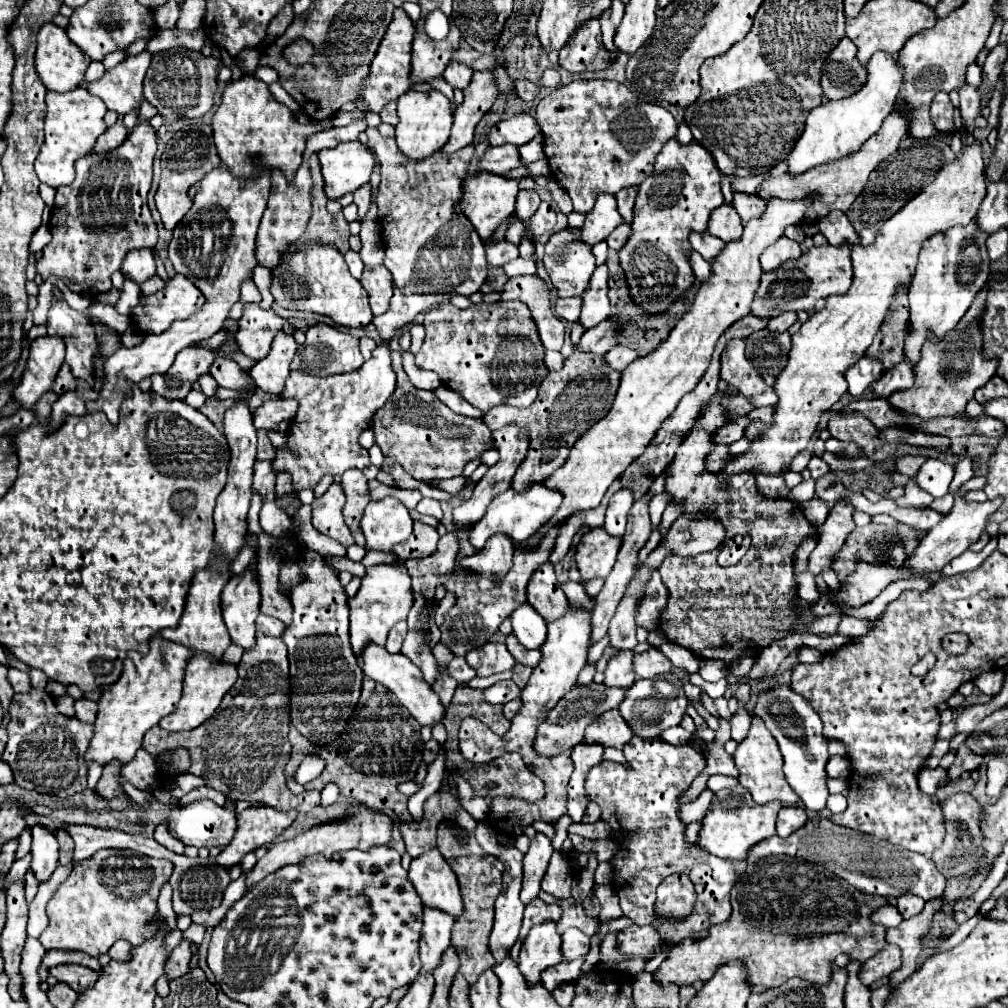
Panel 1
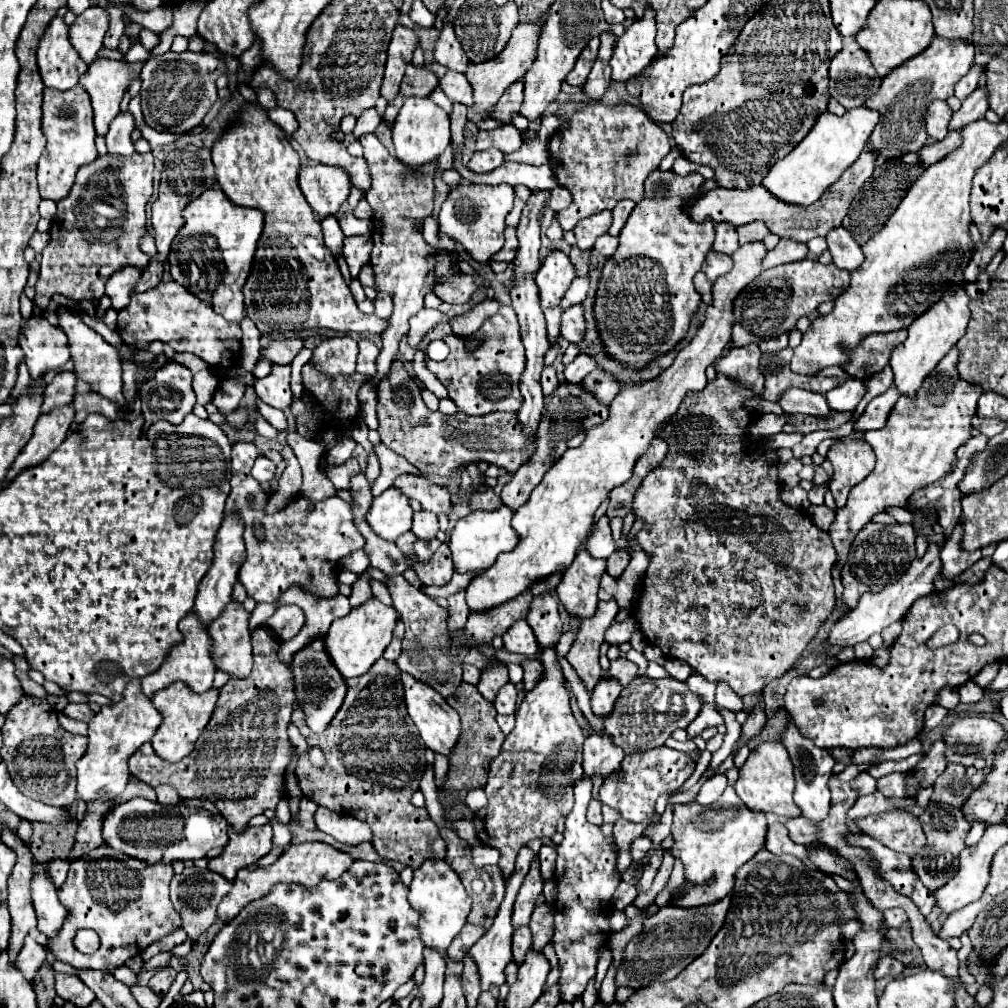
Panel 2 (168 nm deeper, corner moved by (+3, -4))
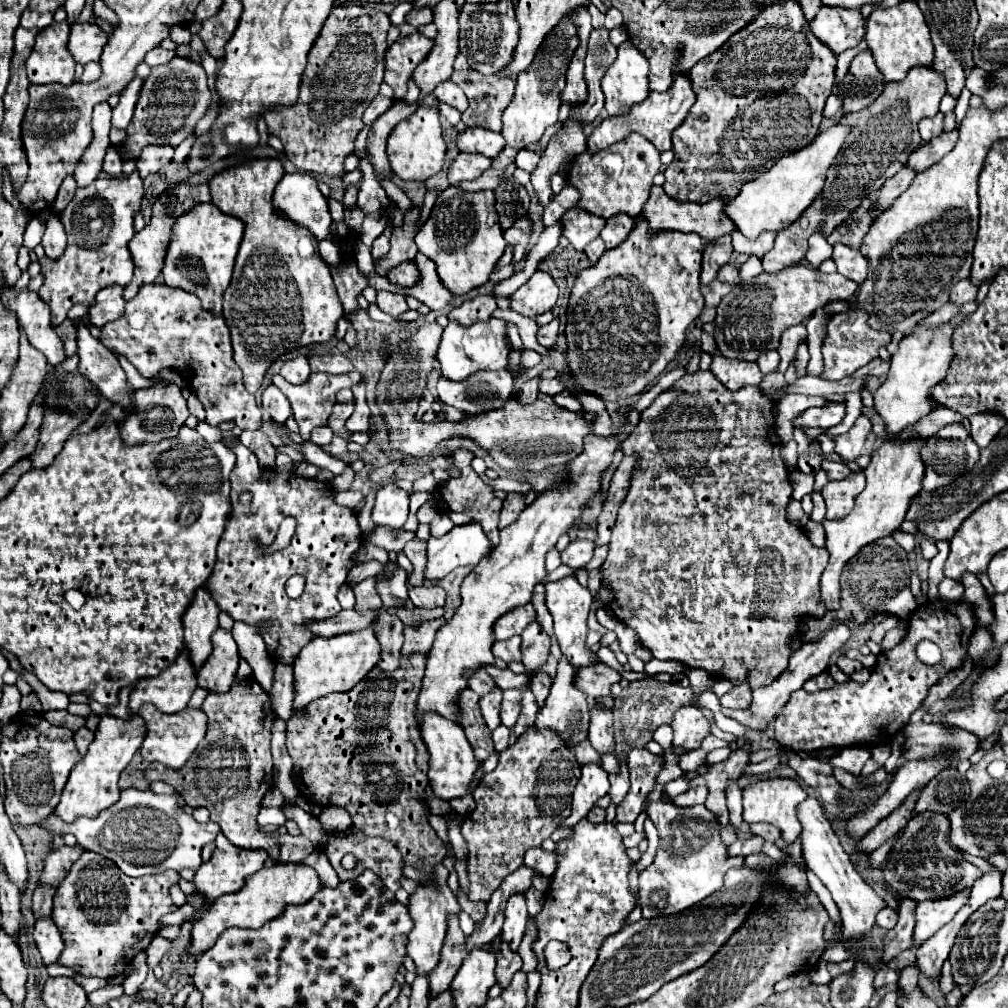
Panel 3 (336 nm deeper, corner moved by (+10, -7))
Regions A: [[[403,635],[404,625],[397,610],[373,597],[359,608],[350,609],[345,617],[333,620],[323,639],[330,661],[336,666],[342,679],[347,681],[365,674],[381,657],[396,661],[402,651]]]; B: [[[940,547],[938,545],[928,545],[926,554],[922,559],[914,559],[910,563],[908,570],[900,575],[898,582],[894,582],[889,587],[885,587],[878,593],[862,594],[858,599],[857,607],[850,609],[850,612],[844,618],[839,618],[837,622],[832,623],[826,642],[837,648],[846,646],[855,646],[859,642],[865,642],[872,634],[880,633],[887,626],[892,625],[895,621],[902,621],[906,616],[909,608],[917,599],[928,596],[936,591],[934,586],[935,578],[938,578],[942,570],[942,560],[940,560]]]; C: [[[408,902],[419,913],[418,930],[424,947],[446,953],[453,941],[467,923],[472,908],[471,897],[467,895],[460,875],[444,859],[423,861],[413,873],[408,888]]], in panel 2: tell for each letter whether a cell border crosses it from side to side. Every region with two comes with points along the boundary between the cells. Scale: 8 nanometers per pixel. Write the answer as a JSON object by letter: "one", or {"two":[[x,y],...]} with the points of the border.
{"A":{"two":[[399,620],[394,625],[390,641],[384,649],[382,656]]},"B":"one","C":"one"}

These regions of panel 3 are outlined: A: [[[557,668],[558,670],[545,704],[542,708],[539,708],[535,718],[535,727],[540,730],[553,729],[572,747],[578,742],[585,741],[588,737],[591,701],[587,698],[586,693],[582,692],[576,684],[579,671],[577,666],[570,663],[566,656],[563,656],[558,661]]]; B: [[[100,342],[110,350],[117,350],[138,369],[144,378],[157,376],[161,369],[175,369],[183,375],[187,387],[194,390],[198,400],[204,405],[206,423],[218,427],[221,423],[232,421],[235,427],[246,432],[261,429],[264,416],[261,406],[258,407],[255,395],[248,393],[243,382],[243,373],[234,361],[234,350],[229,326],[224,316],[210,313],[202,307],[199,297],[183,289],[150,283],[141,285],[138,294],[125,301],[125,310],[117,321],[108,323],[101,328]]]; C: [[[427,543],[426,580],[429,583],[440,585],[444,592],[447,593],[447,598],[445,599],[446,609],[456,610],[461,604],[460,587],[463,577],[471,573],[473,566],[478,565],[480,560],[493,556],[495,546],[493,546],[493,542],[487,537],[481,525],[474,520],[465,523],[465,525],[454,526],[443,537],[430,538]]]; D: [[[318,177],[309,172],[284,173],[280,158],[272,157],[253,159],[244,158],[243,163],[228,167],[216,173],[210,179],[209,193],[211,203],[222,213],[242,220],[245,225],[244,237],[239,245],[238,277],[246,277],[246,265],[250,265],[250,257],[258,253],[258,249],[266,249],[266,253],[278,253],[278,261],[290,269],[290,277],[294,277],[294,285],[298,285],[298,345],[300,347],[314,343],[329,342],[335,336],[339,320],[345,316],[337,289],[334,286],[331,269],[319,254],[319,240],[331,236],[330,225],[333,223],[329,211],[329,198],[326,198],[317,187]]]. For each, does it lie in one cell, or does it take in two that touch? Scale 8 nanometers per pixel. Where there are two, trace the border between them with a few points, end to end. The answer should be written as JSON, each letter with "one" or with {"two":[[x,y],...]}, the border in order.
{"A":"one","B":"one","C":{"two":[[472,566],[457,567],[435,582]]},"D":{"two":[[284,173],[274,187],[273,205],[280,212],[306,227],[318,240]]}}

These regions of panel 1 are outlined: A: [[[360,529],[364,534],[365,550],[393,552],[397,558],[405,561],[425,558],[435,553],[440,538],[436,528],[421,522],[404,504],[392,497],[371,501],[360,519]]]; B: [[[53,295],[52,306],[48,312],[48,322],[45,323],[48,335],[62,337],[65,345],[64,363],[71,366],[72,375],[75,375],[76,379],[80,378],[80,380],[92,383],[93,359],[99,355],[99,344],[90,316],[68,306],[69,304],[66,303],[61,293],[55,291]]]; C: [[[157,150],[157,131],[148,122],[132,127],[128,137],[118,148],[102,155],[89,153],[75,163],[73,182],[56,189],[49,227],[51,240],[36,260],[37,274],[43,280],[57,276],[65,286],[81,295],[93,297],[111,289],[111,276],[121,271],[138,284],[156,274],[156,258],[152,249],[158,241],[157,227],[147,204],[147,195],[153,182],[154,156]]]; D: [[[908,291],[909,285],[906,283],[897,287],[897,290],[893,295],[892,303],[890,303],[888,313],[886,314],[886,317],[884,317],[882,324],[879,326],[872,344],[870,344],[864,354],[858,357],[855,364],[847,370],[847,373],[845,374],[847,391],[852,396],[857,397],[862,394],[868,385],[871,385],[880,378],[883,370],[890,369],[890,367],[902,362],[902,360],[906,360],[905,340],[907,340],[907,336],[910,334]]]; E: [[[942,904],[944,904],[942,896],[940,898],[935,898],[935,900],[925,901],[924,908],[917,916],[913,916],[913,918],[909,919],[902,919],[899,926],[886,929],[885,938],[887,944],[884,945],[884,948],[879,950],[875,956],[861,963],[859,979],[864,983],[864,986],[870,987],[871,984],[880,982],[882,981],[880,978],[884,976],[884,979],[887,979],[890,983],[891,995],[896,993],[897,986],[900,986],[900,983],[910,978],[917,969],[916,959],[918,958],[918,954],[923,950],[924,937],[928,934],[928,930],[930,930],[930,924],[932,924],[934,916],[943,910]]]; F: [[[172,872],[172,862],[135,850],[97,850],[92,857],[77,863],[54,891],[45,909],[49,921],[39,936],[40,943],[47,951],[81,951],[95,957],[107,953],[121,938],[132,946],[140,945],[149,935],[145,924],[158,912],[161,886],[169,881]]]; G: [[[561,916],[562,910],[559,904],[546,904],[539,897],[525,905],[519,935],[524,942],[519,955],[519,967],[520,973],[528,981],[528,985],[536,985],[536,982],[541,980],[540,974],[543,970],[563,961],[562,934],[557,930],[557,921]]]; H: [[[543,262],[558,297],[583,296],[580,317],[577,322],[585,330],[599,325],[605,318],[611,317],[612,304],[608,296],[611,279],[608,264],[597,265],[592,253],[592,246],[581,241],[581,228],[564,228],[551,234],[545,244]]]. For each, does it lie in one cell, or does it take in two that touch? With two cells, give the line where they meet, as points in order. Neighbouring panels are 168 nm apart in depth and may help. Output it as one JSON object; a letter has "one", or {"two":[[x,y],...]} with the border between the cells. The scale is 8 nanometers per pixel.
{"A":{"two":[[414,517],[409,536],[398,543],[392,549],[393,551]]},"B":"one","C":{"two":[[151,249],[132,249],[123,258],[121,270]]},"D":{"two":[[865,354],[877,358],[881,362],[883,369]]},"E":{"two":[[887,943],[894,943],[899,948],[900,964],[886,978]]},"F":"one","G":{"two":[[556,921],[545,920],[537,923],[522,939]]},"H":{"two":[[596,264],[589,280],[583,295]]}}

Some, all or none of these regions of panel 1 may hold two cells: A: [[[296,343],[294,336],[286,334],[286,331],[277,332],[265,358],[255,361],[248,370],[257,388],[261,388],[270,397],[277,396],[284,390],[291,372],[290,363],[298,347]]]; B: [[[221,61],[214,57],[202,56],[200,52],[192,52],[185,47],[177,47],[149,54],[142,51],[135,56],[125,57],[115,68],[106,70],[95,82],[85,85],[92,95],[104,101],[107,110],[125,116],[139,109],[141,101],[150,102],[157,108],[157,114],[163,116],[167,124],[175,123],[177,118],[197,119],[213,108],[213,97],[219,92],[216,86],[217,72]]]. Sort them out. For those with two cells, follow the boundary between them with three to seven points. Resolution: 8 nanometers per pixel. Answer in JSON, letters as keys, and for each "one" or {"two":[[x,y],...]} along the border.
{"A":"one","B":{"two":[[152,55],[142,80],[142,97],[144,99]]}}

